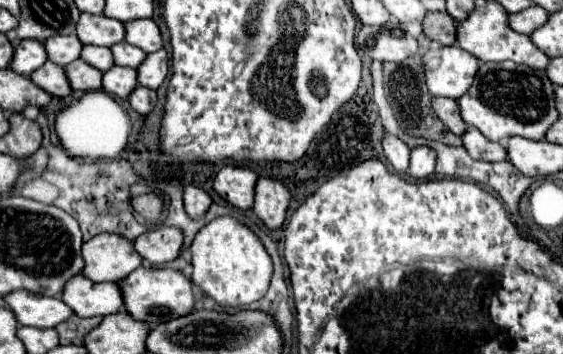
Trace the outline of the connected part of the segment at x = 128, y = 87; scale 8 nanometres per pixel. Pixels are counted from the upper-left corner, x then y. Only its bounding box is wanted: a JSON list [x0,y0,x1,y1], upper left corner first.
[102,67,136,99]

